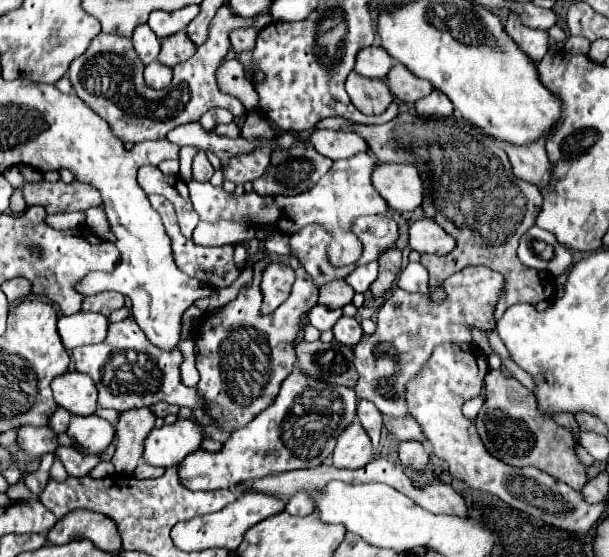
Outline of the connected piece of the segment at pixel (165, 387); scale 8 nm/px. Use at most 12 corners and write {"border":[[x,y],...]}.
{"border":[[133,317],[77,347],[99,407],[203,409],[183,353],[151,345]]}

